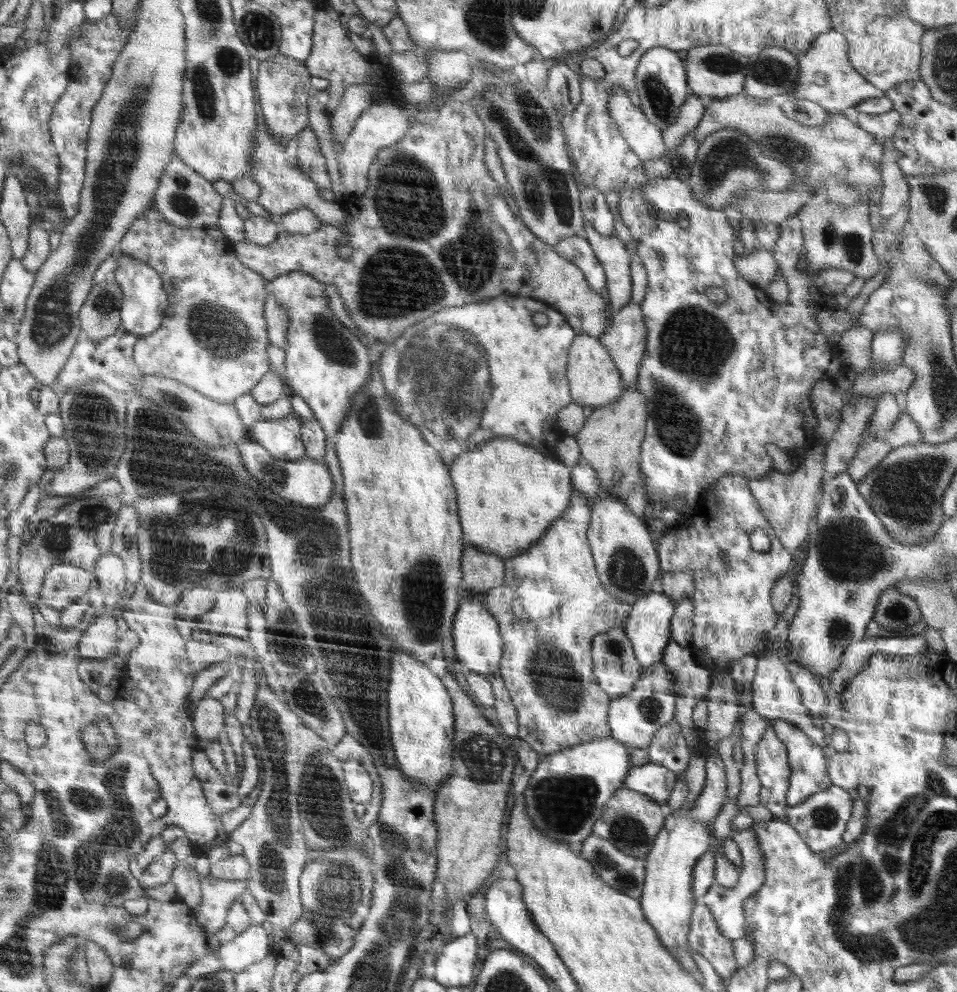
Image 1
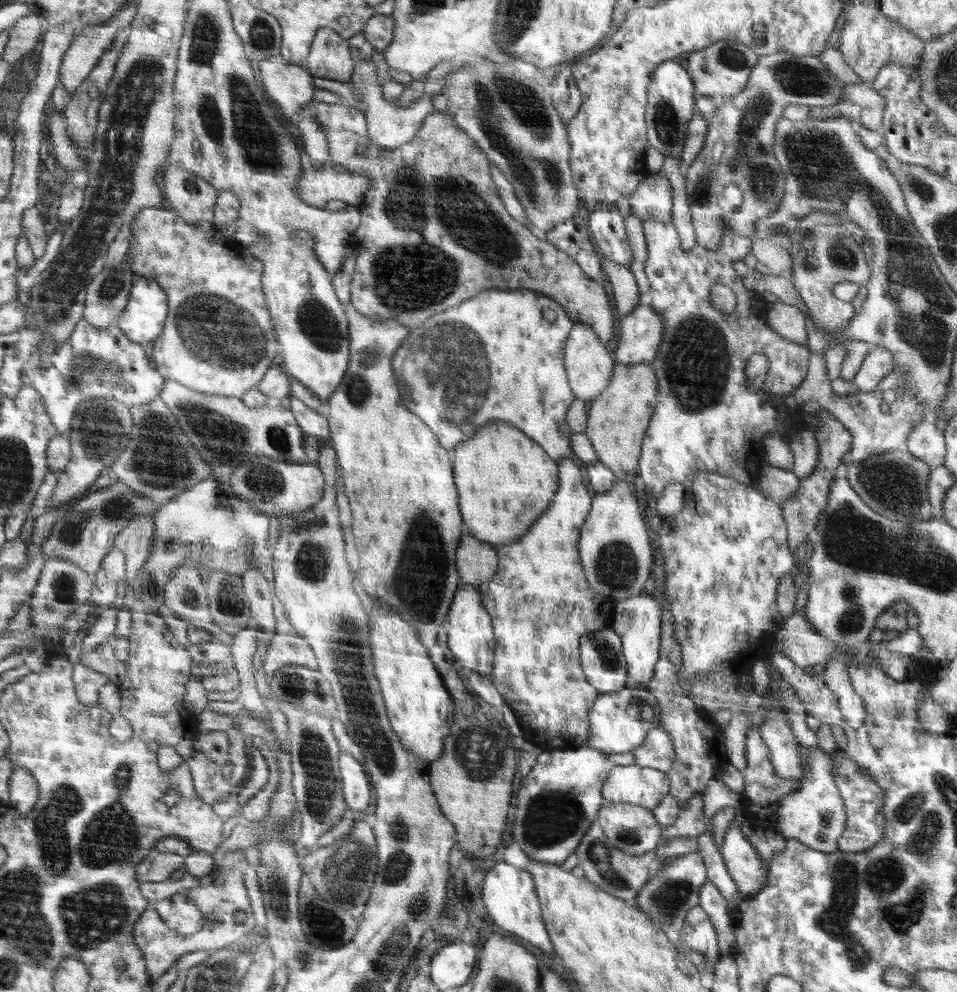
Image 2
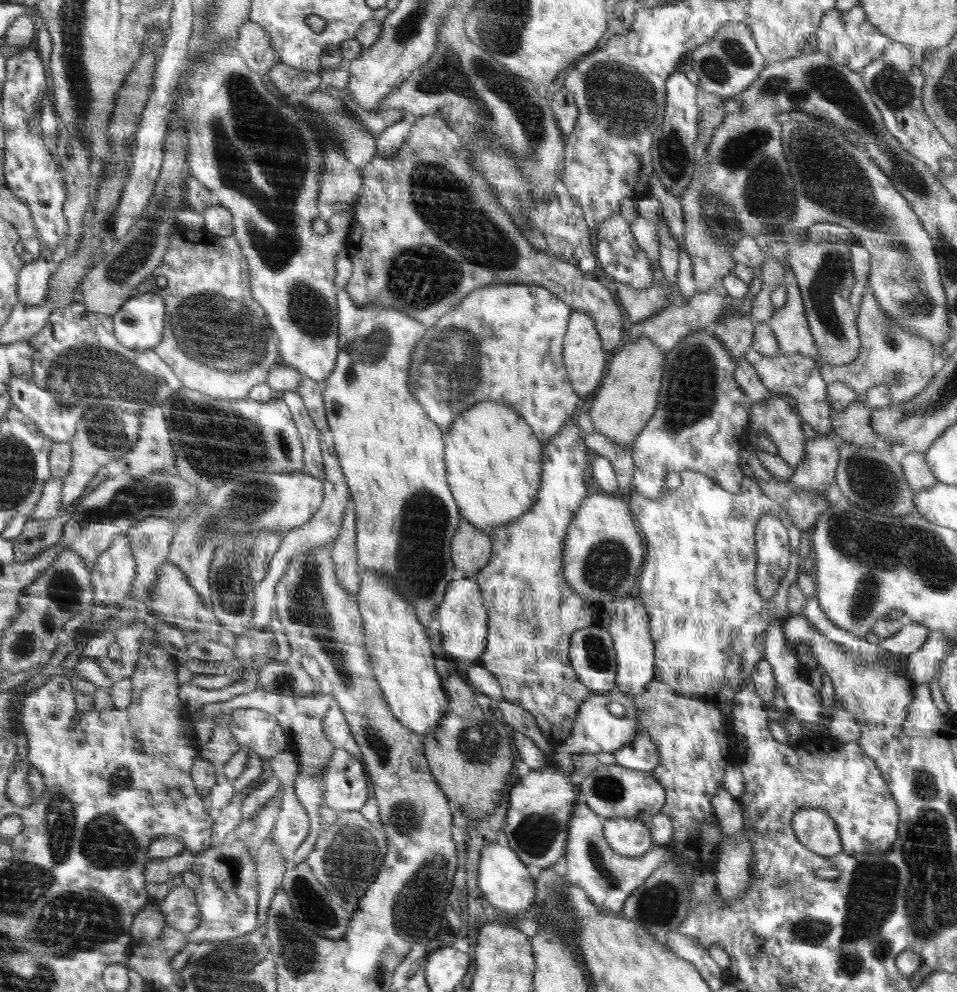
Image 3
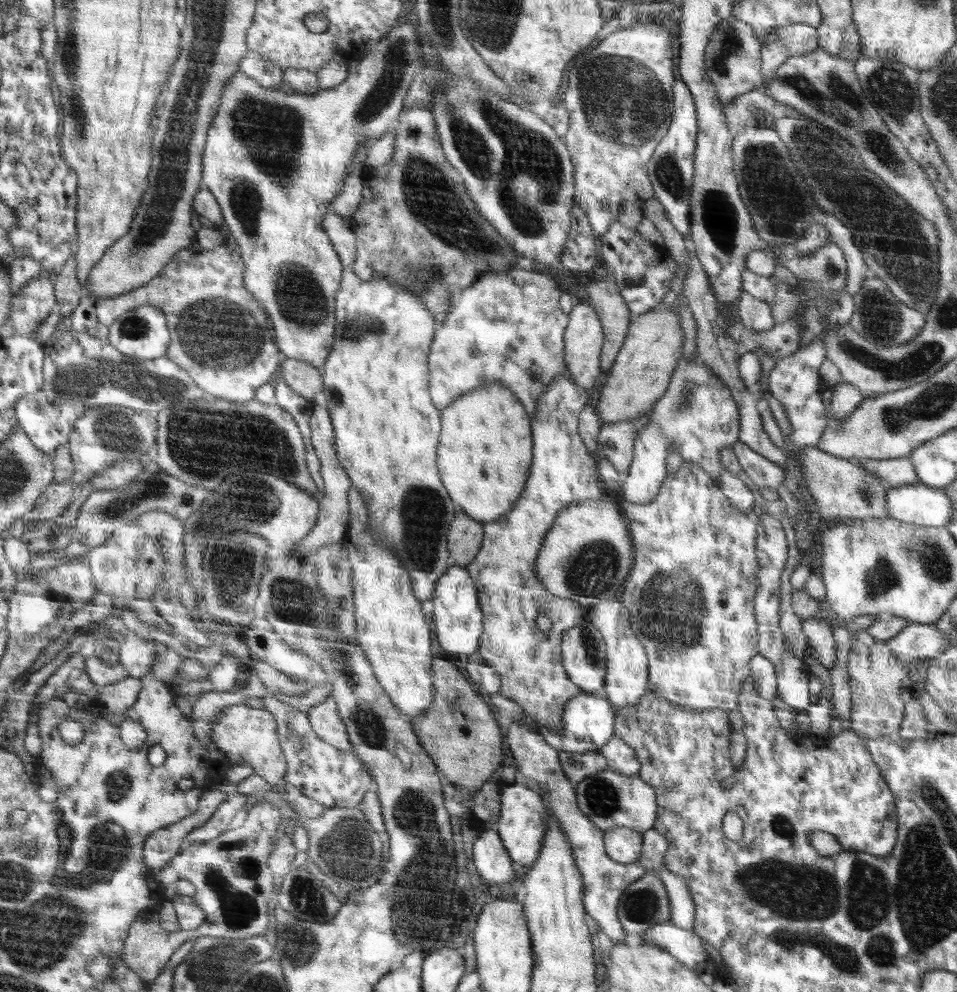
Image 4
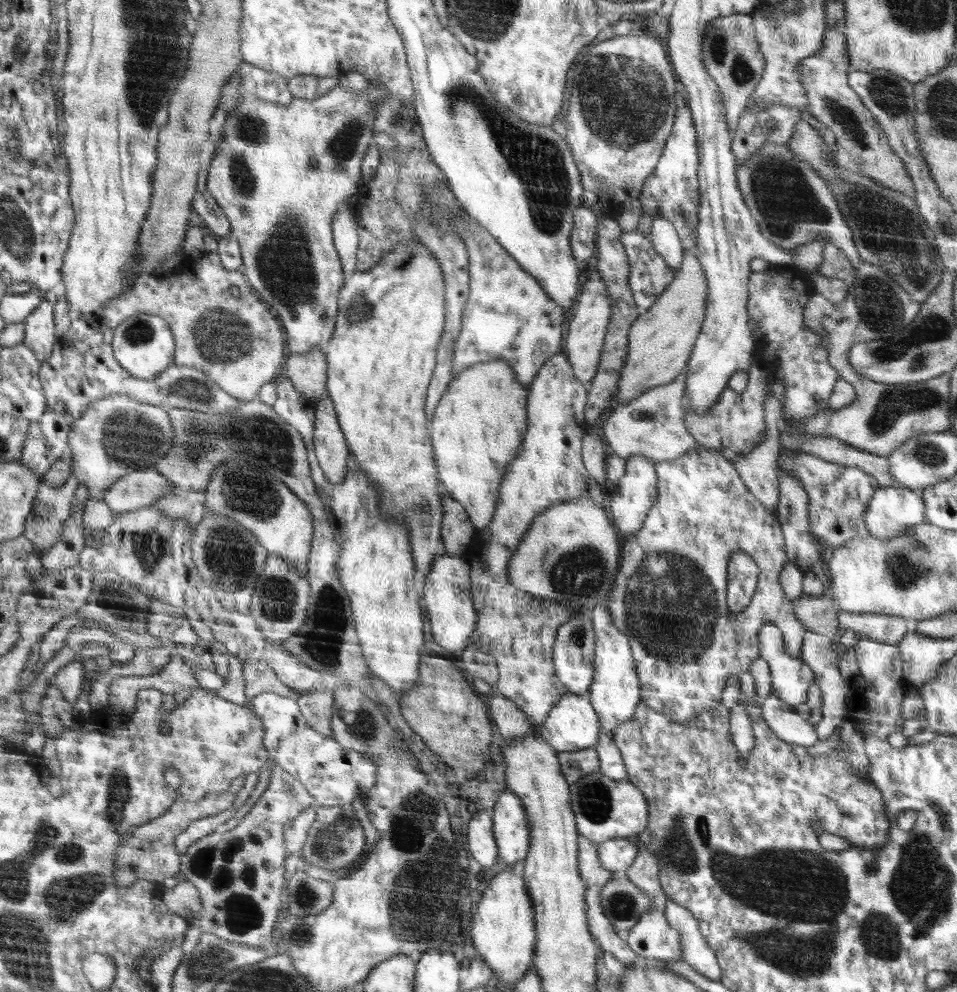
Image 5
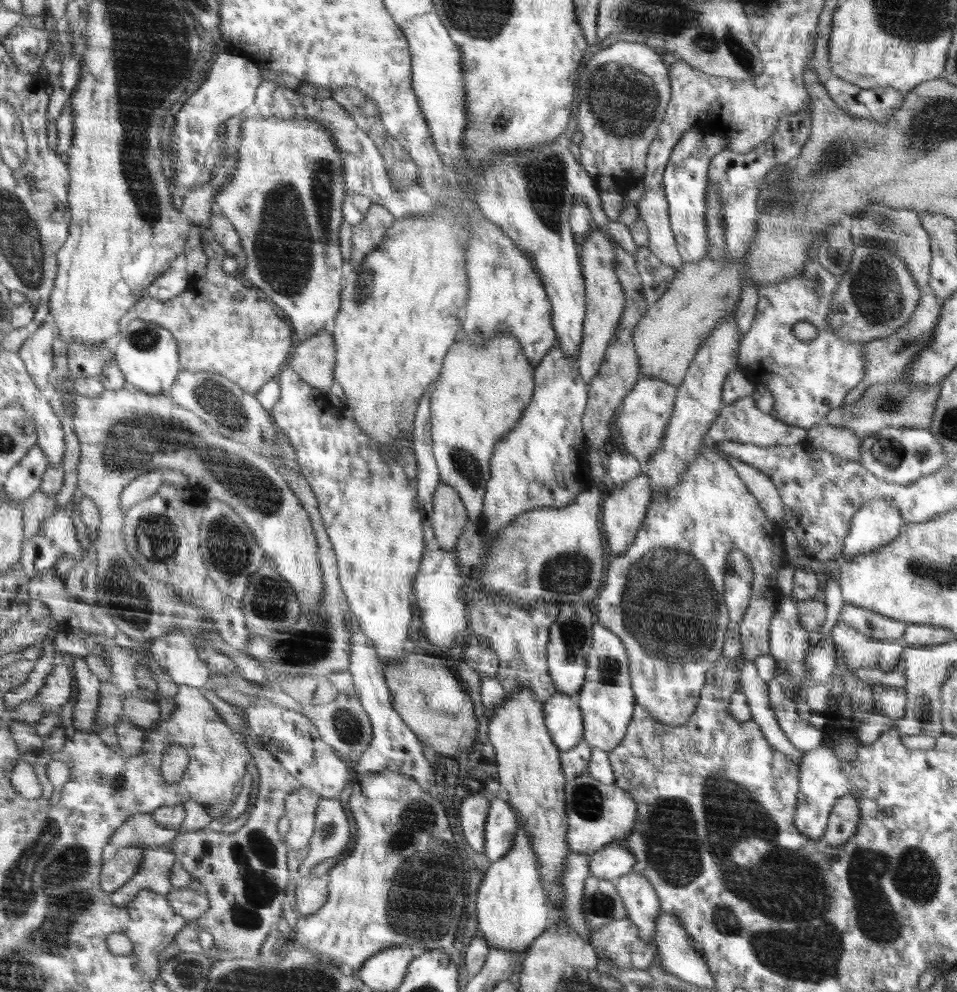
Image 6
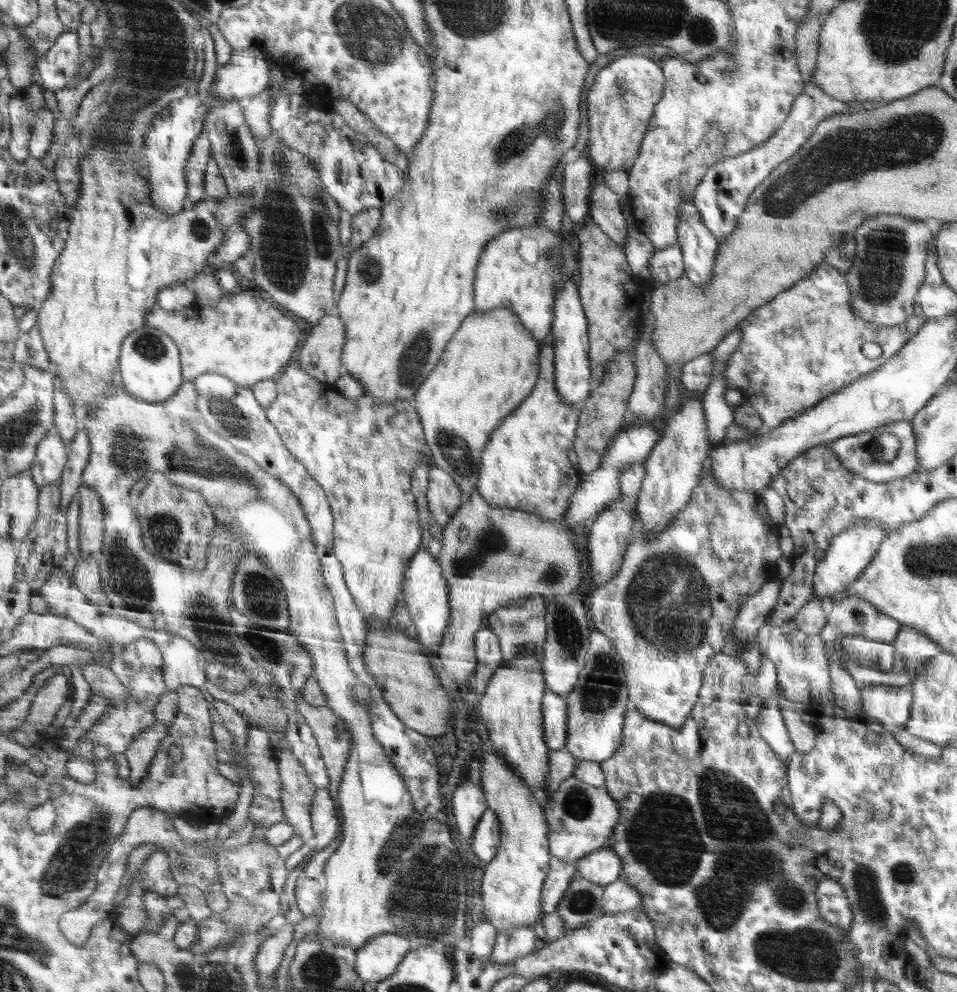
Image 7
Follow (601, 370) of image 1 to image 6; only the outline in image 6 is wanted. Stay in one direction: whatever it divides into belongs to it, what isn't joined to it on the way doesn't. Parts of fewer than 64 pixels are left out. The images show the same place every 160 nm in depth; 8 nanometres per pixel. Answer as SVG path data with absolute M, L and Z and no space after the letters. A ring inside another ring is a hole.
M599 227L594 228L592 238L584 242L582 255L584 279L587 280L587 320L583 322L583 342L575 359L583 380L590 382L599 373L606 349L618 328L625 307L625 292L614 272L616 254Z

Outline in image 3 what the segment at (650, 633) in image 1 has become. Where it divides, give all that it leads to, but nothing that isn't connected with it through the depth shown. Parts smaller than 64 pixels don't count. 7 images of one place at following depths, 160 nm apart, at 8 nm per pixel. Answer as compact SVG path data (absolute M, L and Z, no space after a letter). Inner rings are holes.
M635 595L602 604L599 625L612 630L616 650L620 650L620 692L634 696L643 694L654 680L655 648L648 626L648 612Z

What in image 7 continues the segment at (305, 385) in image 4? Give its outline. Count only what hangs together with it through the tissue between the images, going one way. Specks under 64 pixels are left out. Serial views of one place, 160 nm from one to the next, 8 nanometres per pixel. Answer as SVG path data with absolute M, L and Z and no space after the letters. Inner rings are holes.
M328 315L309 328L308 338L305 338L304 346L300 348L300 354L297 355L296 362L303 366L309 375L320 379L323 383L334 383L340 378L340 372L344 364L341 362L342 349L347 339L347 330L342 319L336 315Z

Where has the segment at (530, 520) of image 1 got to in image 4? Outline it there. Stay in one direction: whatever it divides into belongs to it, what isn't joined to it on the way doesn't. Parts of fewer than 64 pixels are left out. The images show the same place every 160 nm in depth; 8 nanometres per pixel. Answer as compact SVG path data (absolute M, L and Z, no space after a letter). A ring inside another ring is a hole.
M501 381L482 385L454 400L440 411L443 432L439 437L439 469L448 490L458 508L478 522L498 521L505 516L523 496L533 457L533 436L530 416L519 398Z

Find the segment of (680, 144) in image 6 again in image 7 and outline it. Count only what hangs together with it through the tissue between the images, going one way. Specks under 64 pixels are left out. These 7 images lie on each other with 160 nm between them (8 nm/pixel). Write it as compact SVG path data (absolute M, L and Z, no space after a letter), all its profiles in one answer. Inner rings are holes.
M693 199L685 200L678 208L677 243L685 276L696 287L708 286L721 241L704 226Z

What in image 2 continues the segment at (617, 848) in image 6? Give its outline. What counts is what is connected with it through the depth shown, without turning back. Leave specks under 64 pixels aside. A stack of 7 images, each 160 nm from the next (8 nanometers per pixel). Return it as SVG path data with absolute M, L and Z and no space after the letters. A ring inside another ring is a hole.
M603 804L596 818L600 827L603 828L603 834L607 836L611 844L619 847L629 855L641 855L650 853L651 850L658 848L662 838L662 829L656 822L654 811L644 806L636 804Z

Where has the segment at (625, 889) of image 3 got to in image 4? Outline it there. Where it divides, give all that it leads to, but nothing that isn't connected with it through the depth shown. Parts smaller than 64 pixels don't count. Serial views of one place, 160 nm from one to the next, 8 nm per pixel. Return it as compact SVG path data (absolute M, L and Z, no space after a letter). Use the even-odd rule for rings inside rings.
M506 722L506 733L508 734L509 756L520 765L520 771L528 780L530 786L540 786L546 796L547 808L559 820L559 826L571 843L572 852L575 855L576 866L579 867L583 877L583 903L587 906L587 913L596 920L602 932L610 938L614 944L624 941L623 925L619 921L618 899L626 887L640 877L648 874L647 867L639 861L628 863L616 862L606 851L604 833L596 827L596 824L579 809L577 786L571 781L562 766L559 766L559 751L552 748L534 730L530 730L526 724L520 722Z

